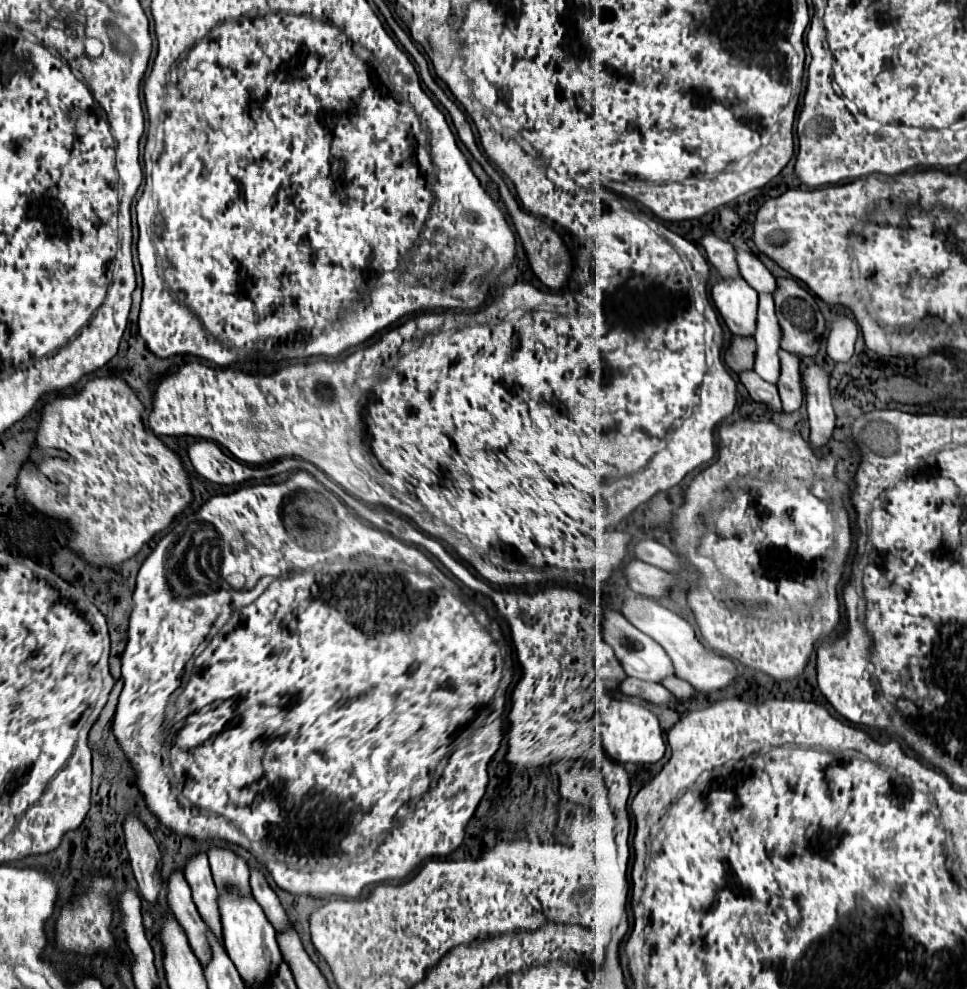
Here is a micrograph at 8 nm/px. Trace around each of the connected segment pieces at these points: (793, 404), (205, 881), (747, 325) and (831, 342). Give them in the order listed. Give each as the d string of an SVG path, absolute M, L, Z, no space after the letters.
M781 350L781 376L779 376L779 396L785 412L797 412L803 404L803 382L801 382L801 362L797 356Z
M199 852L187 862L185 880L189 882L189 886L193 890L193 902L199 910L201 918L205 920L207 926L211 926L211 930L215 930L215 938L219 938L219 942L223 942L223 926L219 926L219 906L215 906L217 888L211 878L207 854Z
M743 278L721 280L713 286L713 302L735 336L755 336L757 292Z
M835 312L835 322L827 334L827 354L833 362L849 362L857 340L857 324L843 312Z

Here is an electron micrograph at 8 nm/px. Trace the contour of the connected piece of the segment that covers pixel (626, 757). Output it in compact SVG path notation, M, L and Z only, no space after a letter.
M601 694L595 700L595 706L597 706L597 714L603 724L601 726L603 728L603 748L615 762L651 764L651 762L657 762L663 758L665 740L663 740L663 732L659 728L659 720L651 710L647 710L639 702L611 698L609 694Z

